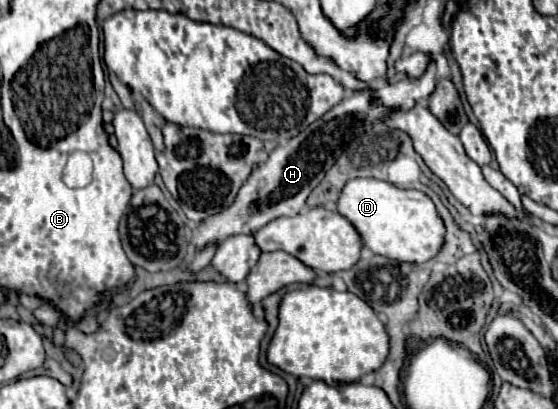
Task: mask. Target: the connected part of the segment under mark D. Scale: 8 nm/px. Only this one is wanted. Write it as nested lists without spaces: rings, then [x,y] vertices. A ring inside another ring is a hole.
[[[351,179],[339,193],[337,213],[357,229],[363,247],[371,249],[375,255],[395,261],[425,263],[433,259],[443,245],[443,223],[433,201],[421,191],[399,189],[379,179]]]

